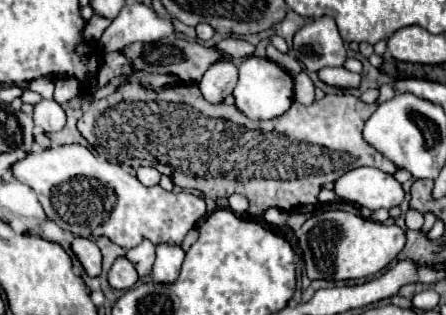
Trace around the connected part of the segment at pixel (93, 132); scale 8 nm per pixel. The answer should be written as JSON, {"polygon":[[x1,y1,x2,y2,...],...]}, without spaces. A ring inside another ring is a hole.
{"polygon":[[127,83,127,85,119,87,115,93,111,93,109,97,101,99,101,101,93,101,93,103,89,105,89,109,81,115,81,119,79,119,77,125,79,125,81,135,83,135,95,149,101,145,101,149,107,153,107,157,109,157,113,163,119,163,119,165,125,165,125,167,133,167,133,169,137,169,137,167,141,167,141,165,155,167,159,173,163,173,163,175,167,175,167,177,173,175,173,183,175,183,175,185,181,185,183,189,199,189,203,195,213,197,213,199,229,197,229,195,233,195,233,193,241,193,241,195,245,195,245,197,249,199,249,213,253,213,253,219,257,219,259,223,265,223,265,211,267,211,269,207,277,207,277,209,281,209,281,211,289,211,289,209,293,209,293,207,297,207,297,205,311,205,311,203,317,203,317,195,319,195,321,187,323,187,325,183,329,183,329,181,339,179,343,173,347,173,347,171,351,171,351,169,357,169,357,167,377,167,377,169,381,169,381,171,385,171,385,173,395,173,395,171,399,171,399,167,397,167,393,161,387,161,387,157,383,157,383,153,379,153,373,145,367,145,367,141,363,139,363,133,361,133,365,121,373,115,373,111,377,109,377,105,379,105,381,101,389,99,389,95,395,95,393,87,389,87,389,85,383,85,379,91,381,91,379,101,377,101,377,103,371,103,371,105,359,101,359,99,353,97,353,95,337,95,337,93,331,93,331,95,325,95,323,99,313,101,311,105,303,105,303,103,293,101,291,109,287,109,287,113,285,113,283,117,275,117,275,119,269,119,269,121,253,121,253,119,249,119,245,113,241,113,235,105,225,105,225,103,211,105,211,103,207,103,207,101,201,97,197,85,179,83,179,85,175,85,175,87,169,87,169,89,161,91,161,93,151,93,151,91,145,91,145,89,137,87,137,85]]}

